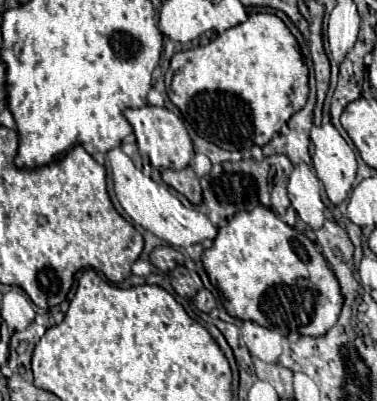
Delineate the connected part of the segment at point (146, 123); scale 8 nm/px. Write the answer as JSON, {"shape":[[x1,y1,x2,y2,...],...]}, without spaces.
{"shape":[[144,105,140,109,126,109,124,115,133,127,145,171,152,171,155,167,184,169,190,165,190,159,194,157,194,147,180,116,168,111,166,107,152,107,152,105]]}

